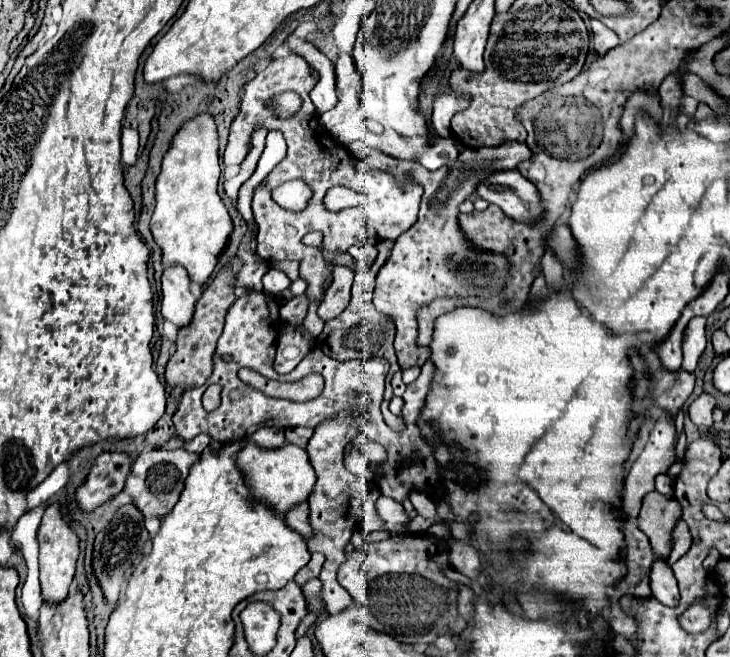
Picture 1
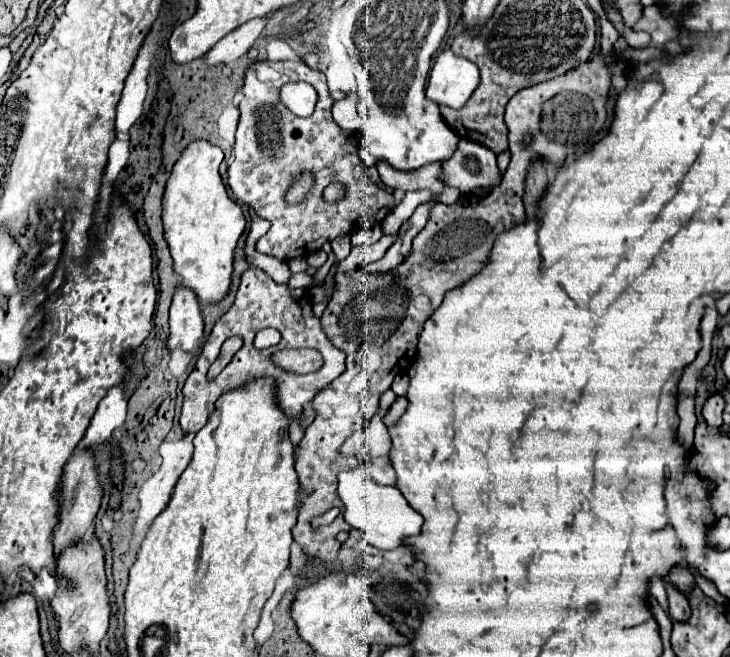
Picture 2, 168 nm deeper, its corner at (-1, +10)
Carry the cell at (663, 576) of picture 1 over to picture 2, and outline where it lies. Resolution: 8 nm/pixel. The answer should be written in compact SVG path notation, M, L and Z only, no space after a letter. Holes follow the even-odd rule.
M666 582L666 592L668 592L668 602L670 602L670 616L672 620L678 622L686 622L686 618L690 618L690 606L688 600L682 592L678 592L670 582Z

